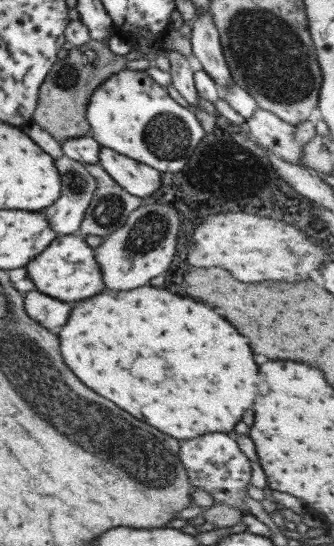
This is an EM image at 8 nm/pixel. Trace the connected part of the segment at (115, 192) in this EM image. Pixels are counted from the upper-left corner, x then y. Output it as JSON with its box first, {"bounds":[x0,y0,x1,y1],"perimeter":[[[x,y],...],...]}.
{"bounds":[79,164,142,238],"perimeter":[[[86,164],[86,167],[96,178],[96,193],[80,224],[79,233],[105,238],[126,223],[130,213],[142,205],[141,198],[122,189],[99,164]]]}

